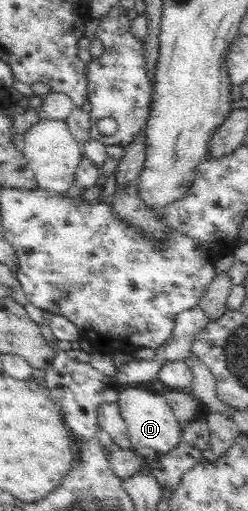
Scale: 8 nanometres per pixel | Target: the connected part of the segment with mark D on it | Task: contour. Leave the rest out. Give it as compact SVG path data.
M123 385L117 392L115 405L123 417L132 449L138 456L156 459L167 454L180 440L183 425L175 418L170 405L163 395L153 393L135 385Z

